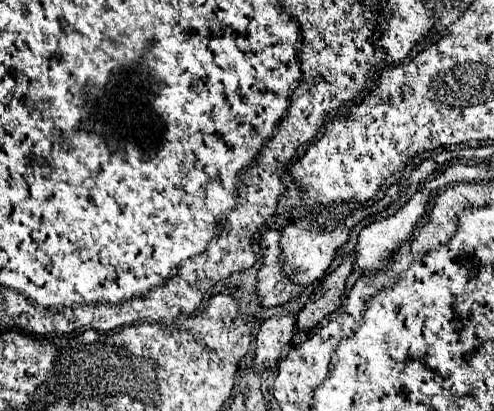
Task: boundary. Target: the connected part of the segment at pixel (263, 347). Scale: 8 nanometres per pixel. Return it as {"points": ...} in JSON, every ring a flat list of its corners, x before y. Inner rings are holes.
{"points":[[271,316,255,336,255,366,275,366,295,330,295,316]]}

